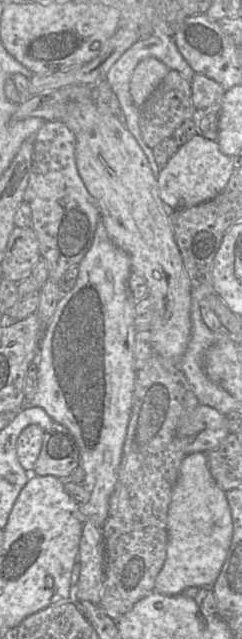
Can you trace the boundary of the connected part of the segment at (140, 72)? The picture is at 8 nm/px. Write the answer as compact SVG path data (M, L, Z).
M154 57L144 58L136 65L130 80L130 94L137 107L143 106L169 70L163 62Z

